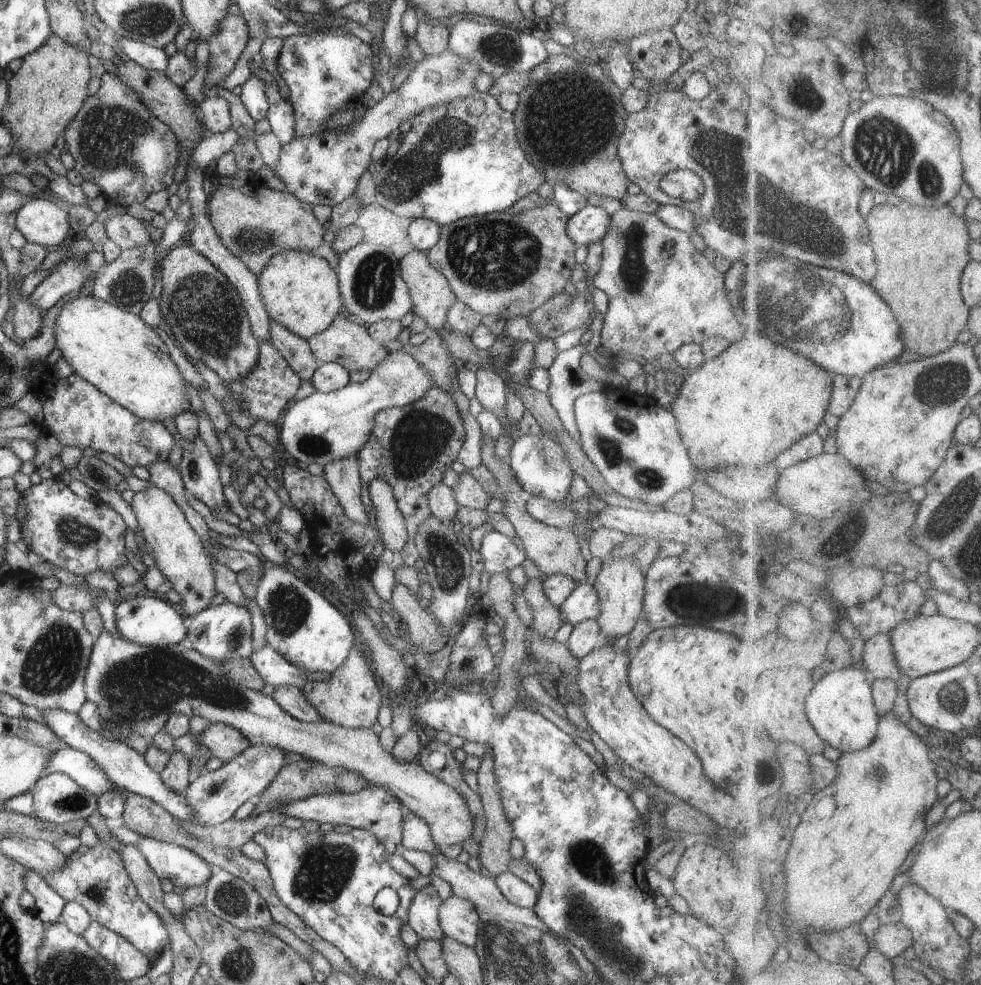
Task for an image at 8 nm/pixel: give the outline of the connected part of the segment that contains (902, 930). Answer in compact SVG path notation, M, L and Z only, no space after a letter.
M902 921L894 925L883 924L876 936L878 950L890 959L902 956L906 950L914 947L914 942L914 932Z

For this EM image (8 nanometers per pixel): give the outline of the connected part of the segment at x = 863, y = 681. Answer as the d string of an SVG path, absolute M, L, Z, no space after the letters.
M853 665L838 668L826 674L808 698L810 721L827 743L842 754L869 748L879 736L883 717L874 696L874 679L869 674L866 668L858 669Z

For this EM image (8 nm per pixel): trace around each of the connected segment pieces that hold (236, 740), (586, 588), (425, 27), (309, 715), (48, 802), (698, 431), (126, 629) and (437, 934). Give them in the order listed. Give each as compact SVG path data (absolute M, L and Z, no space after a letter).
M215 723L210 724L205 732L200 732L200 744L224 762L231 761L251 746L250 740L240 730Z
M580 584L559 607L563 622L573 627L582 620L593 620L600 616L600 600L592 584Z
M420 15L413 39L416 40L425 55L440 54L449 46L449 23L432 21Z
M280 686L274 690L273 698L280 704L280 708L284 708L284 712L298 721L314 724L322 722L322 716L308 702L304 690L298 686Z
M60 772L38 779L31 792L36 816L52 824L88 819L96 810L96 798Z
M758 332L730 343L717 358L690 371L678 389L671 412L678 422L682 443L698 472L708 472L726 464L766 466L774 464L790 446L817 432L831 408L834 392L834 374L806 354Z
M128 596L117 602L115 609L116 629L121 637L129 642L143 646L170 646L170 644L186 644L186 628L182 614L168 602L154 596Z
M427 885L416 892L416 896L408 908L407 924L418 935L419 939L441 941L445 937L438 919L442 902L431 885Z

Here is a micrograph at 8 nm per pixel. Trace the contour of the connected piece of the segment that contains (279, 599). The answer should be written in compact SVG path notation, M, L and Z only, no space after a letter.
M268 564L261 570L256 600L266 619L266 642L290 664L308 672L334 672L350 653L354 634L334 603L300 580L289 566Z

